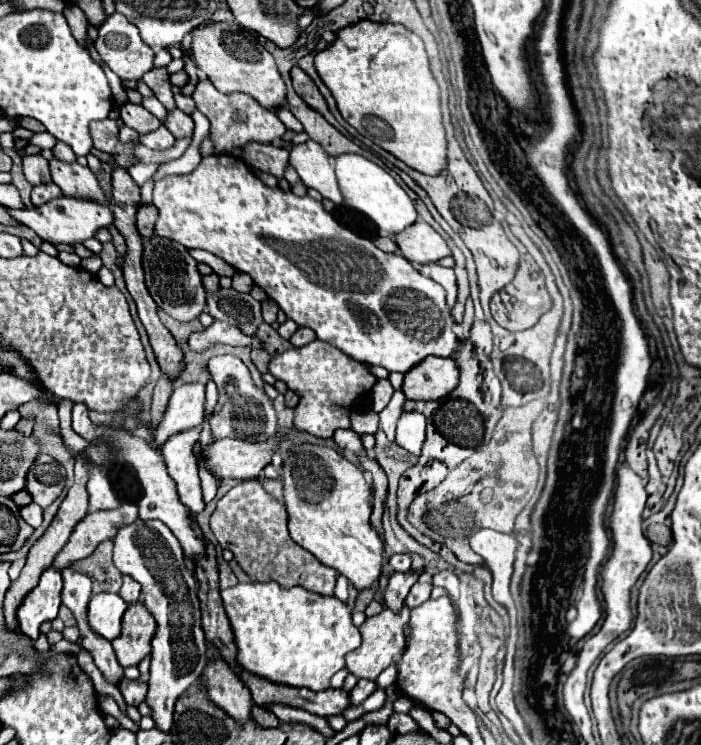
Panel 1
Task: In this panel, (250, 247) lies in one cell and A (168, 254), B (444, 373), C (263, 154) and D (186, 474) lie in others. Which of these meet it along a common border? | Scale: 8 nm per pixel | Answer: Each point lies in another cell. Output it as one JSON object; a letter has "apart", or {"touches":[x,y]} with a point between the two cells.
{"A":{"touches":[172,240]},"B":{"touches":[424,358]},"C":{"touches":[246,163]},"D":"apart"}

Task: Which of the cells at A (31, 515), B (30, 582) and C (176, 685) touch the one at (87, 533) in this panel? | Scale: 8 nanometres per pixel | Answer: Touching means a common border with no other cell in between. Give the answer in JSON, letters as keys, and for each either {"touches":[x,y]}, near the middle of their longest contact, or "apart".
{"A":"apart","B":{"touches":[67,541]},"C":{"touches":[124,526]}}

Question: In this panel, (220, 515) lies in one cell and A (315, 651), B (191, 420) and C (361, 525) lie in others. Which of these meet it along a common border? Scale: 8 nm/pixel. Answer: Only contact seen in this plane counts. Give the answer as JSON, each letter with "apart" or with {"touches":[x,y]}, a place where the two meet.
{"A":{"touches":[293,586]},"B":"apart","C":{"touches":[303,546]}}

